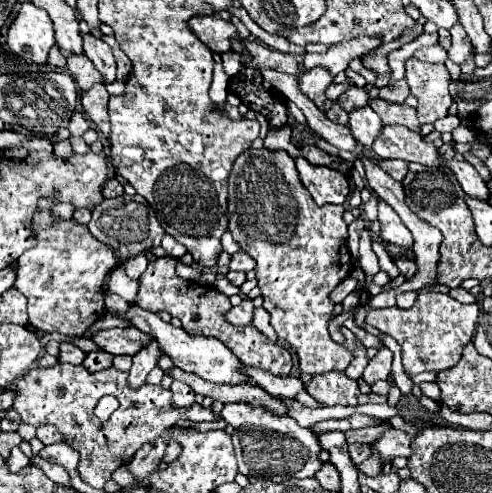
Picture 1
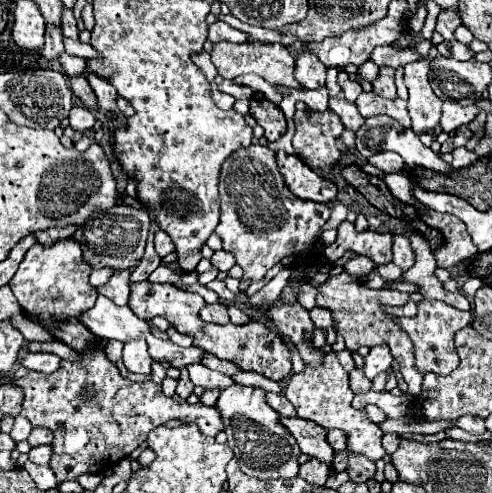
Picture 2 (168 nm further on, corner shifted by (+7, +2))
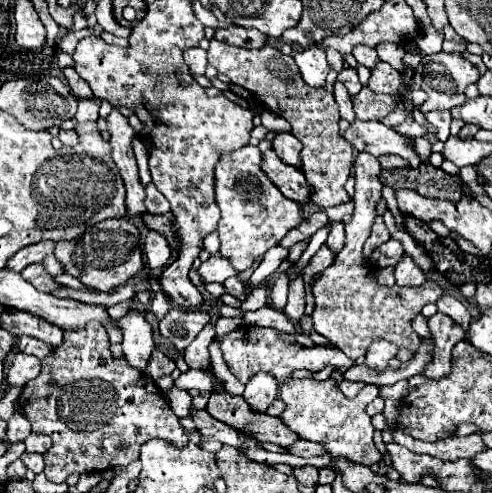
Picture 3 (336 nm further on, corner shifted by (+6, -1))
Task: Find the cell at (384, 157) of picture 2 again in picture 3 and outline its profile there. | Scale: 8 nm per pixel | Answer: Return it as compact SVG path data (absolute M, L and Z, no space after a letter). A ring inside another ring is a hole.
M383 155L379 157L379 163L383 169L403 169L403 167L409 167L409 161L405 161L403 157L397 157L397 155Z

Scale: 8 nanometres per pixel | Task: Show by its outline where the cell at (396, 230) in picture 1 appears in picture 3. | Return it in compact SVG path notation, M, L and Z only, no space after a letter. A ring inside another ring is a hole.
M405 255L401 259L401 263L395 267L395 283L399 287L421 287L425 283L425 275L423 271L413 263L413 259L409 255Z

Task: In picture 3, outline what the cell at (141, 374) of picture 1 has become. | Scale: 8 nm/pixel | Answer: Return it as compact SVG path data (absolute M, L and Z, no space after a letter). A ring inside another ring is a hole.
M129 311L121 319L121 333L123 333L123 353L129 365L137 367L139 371L145 371L151 351L155 349L153 345L153 331L151 325L147 323L143 313L133 313Z

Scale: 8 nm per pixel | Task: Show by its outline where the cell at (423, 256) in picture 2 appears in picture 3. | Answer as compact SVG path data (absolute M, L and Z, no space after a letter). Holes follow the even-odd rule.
M443 295L443 297L437 301L437 309L439 309L441 313L449 315L449 317L451 317L457 325L461 325L463 331L467 333L469 323L471 323L471 315L469 315L467 307L465 307L461 301L453 299L451 295Z

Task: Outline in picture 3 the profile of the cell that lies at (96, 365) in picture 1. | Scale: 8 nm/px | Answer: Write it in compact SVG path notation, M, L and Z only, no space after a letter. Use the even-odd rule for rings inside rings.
M19 337L17 341L17 349L21 353L27 353L27 355L35 355L39 359L45 359L51 351L49 345L45 345L43 341L37 341L37 339L31 339L31 337Z

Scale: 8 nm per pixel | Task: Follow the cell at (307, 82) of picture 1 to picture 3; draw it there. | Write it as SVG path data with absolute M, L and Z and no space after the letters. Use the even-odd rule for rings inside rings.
M309 47L305 51L299 51L293 55L303 81L311 87L323 87L325 85L325 77L329 75L331 67L325 59L325 51L321 47Z

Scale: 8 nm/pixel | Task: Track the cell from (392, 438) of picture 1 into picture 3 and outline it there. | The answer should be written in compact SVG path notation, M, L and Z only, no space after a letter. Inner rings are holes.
M289 379L279 389L279 399L285 403L285 411L279 415L279 419L289 427L289 431L297 433L299 439L321 443L331 457L345 457L353 463L371 467L381 461L381 455L373 443L375 427L371 425L371 417L365 413L365 407L377 395L379 387L375 385L365 385L357 397L347 399L341 389L335 387L333 379Z

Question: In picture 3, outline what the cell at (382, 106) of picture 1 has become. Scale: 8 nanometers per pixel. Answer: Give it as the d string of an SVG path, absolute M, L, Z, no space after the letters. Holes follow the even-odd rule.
M363 87L357 95L351 97L353 101L353 109L357 113L357 119L361 121L379 121L383 117L387 117L391 111L395 111L397 103L391 95L381 95L381 93L373 93L371 89Z

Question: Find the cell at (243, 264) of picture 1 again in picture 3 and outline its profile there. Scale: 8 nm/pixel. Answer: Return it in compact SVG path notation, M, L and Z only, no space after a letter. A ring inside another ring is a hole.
M219 253L211 255L205 263L201 263L197 273L201 275L203 283L223 283L227 277L239 275L239 271L233 269L233 265L225 261L225 257L221 257Z

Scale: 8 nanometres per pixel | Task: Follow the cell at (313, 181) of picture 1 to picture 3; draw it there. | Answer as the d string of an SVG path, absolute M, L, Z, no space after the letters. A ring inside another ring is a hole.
M273 149L263 153L261 169L265 175L273 181L273 185L291 201L307 203L311 201L311 191L307 187L307 181L299 169L293 169L291 165L285 165Z

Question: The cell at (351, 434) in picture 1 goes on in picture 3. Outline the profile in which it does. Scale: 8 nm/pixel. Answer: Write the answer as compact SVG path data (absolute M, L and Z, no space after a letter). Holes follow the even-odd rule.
M295 441L293 445L285 447L287 453L291 455L297 455L297 457L313 457L313 455L325 455L327 451L321 449L323 445L319 443L313 443L313 441Z

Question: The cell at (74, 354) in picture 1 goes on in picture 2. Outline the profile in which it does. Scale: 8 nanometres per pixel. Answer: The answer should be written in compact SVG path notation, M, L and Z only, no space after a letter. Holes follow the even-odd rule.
M26 354L22 358L22 366L30 368L30 370L44 372L44 374L50 374L50 372L58 370L60 364L62 364L62 360L56 354Z

